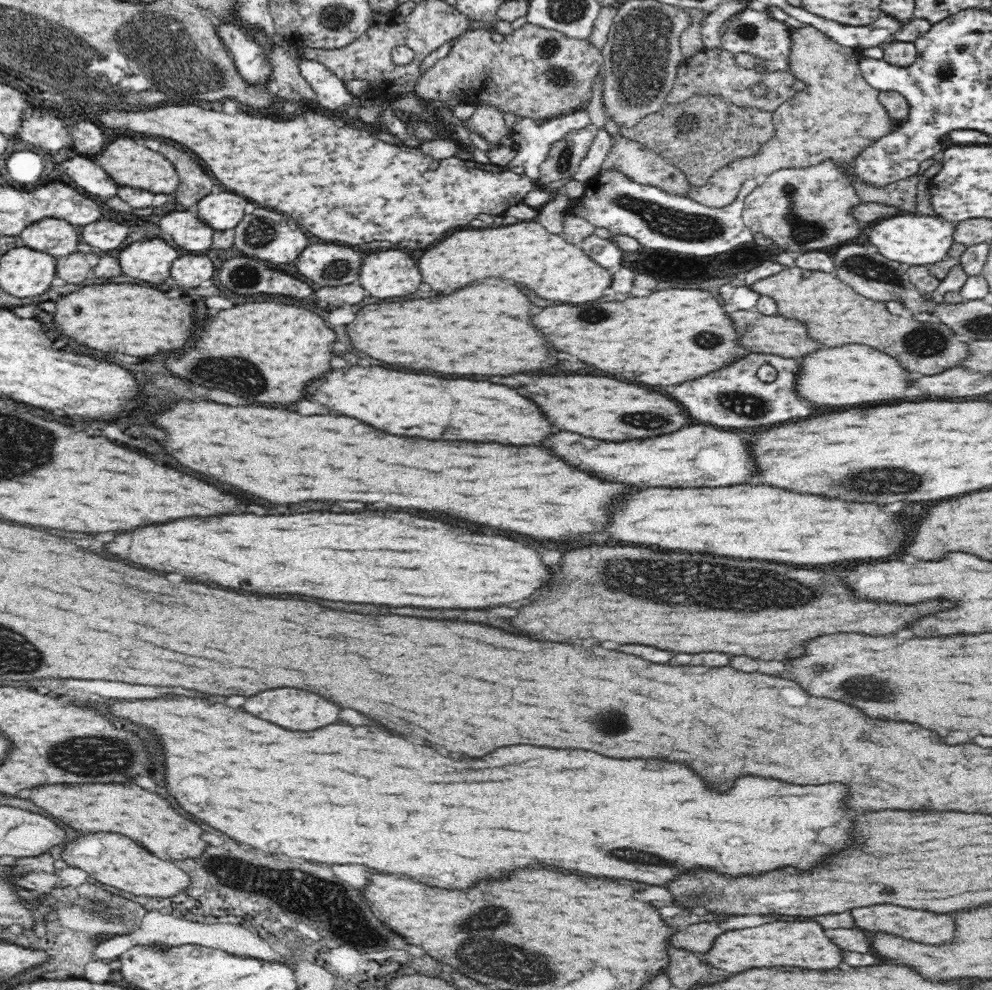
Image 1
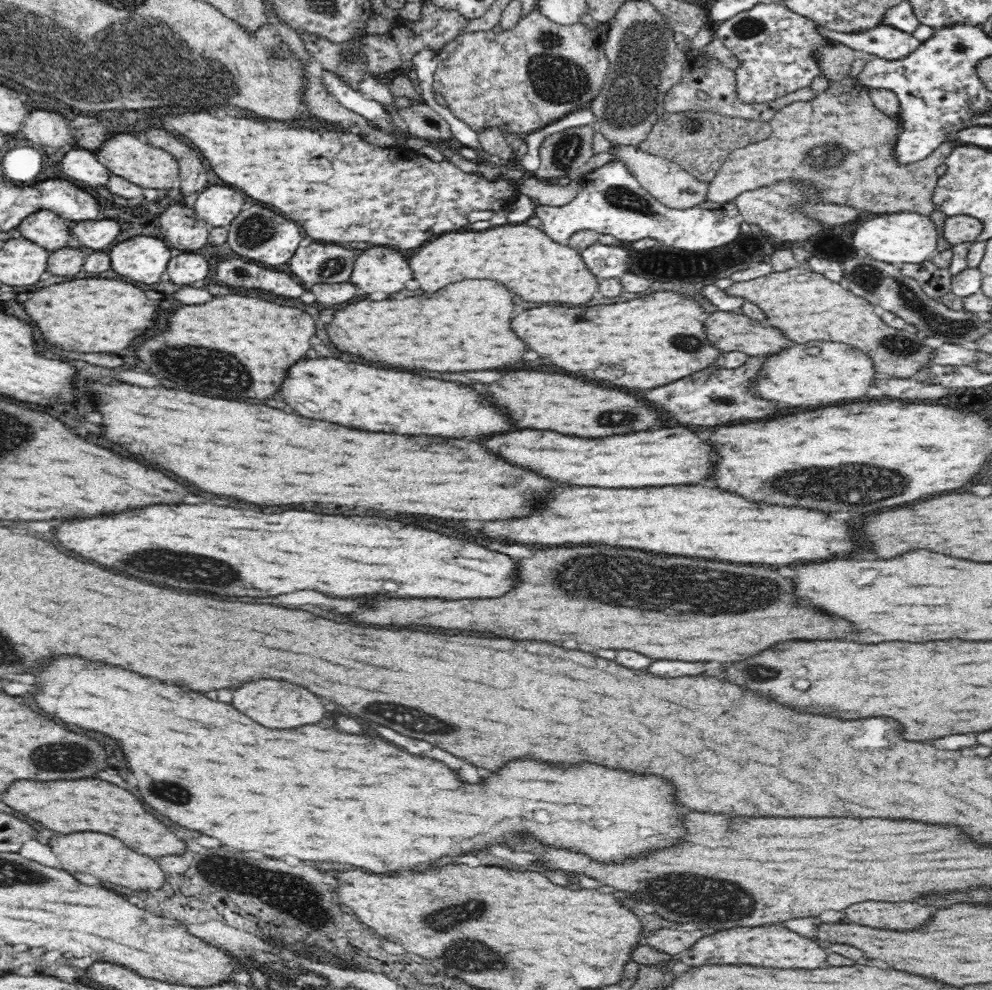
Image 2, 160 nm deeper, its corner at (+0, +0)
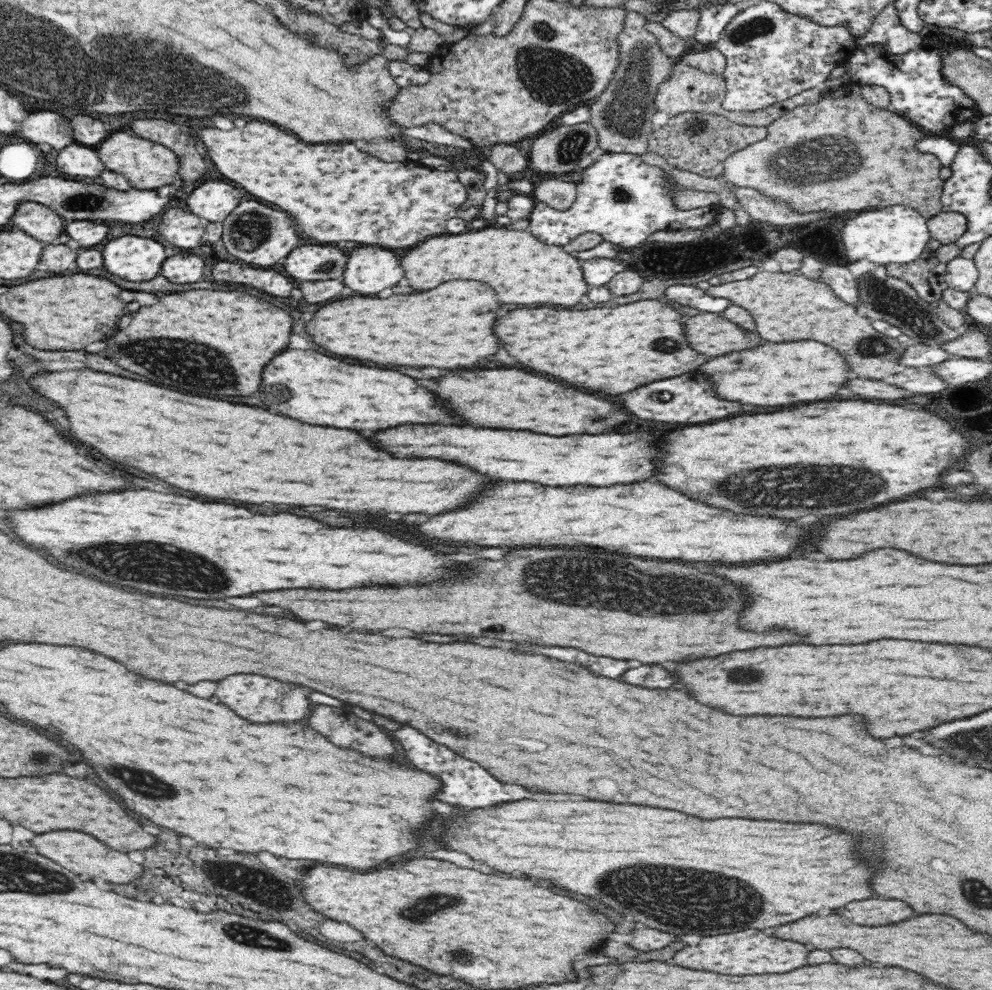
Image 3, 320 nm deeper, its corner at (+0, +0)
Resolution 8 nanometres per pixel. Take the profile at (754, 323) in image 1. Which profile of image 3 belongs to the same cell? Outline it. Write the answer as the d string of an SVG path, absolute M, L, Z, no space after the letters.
M698 313L687 317L682 326L692 350L704 356L720 356L732 350L744 350L762 344L758 334L748 334L742 327L719 313Z

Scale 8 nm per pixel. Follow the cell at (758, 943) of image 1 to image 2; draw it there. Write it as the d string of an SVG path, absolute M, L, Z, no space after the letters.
M760 926L760 928L733 928L704 936L696 944L681 954L682 962L688 966L702 964L748 964L764 968L820 968L826 960L826 952L810 938L790 932L782 926Z

